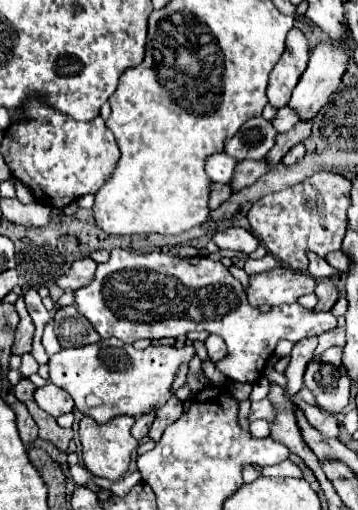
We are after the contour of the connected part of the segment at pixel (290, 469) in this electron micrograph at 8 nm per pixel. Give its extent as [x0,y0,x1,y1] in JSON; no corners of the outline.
[261,460,303,478]

